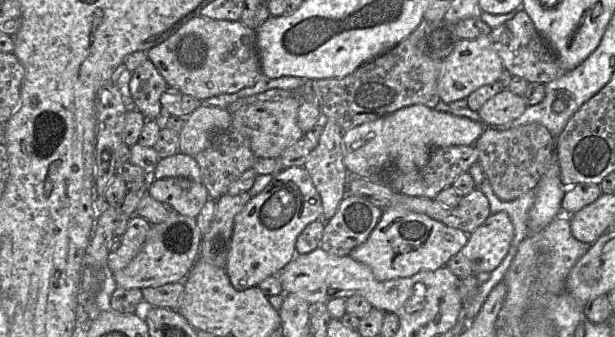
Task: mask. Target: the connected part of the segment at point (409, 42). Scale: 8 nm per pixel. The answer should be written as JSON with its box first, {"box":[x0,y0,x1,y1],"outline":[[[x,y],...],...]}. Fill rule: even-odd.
{"box":[309,18,443,131],"outline":[[[424,18],[420,25],[395,47],[343,78],[309,81],[309,90],[320,108],[323,119],[334,119],[342,130],[346,131],[406,106],[422,104],[435,108],[441,101],[438,82],[443,61],[423,55],[418,48],[428,25],[429,22]]]}

